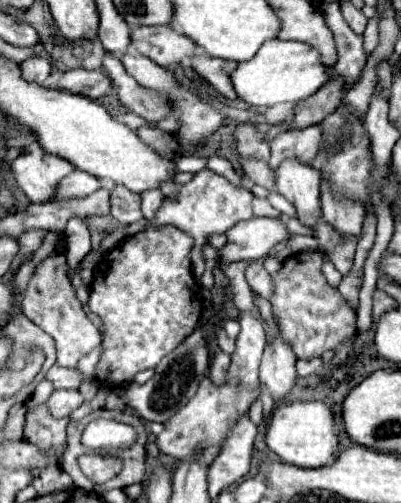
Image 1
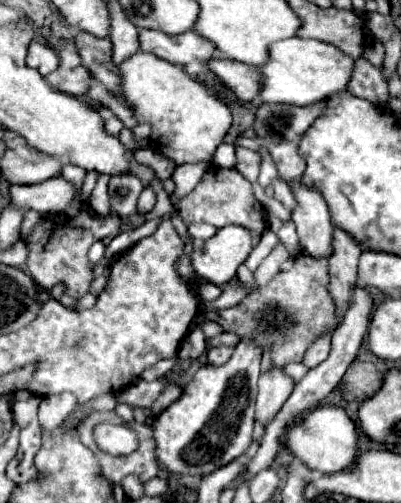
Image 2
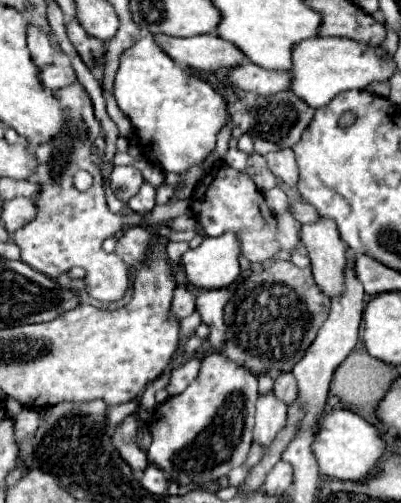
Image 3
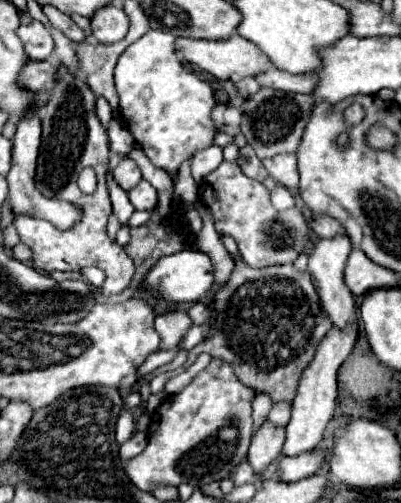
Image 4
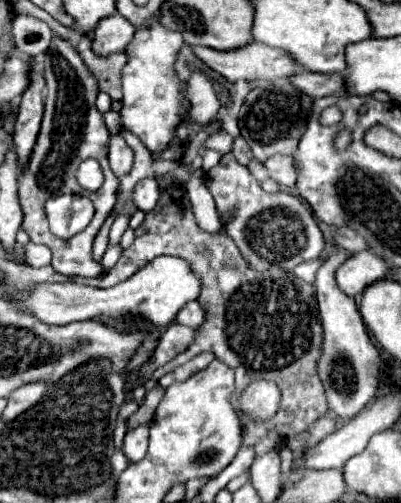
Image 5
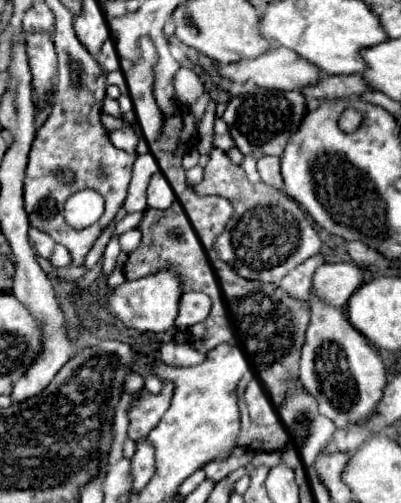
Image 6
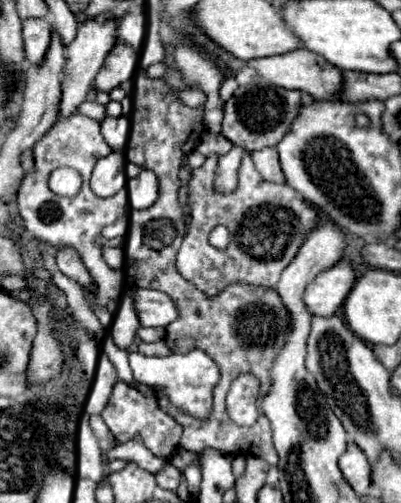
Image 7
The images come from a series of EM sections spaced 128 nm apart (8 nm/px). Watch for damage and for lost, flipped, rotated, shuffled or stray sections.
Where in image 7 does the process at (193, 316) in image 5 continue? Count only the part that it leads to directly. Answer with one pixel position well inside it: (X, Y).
(154, 309)

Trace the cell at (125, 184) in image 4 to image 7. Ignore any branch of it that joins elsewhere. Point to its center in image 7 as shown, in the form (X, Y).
(118, 133)

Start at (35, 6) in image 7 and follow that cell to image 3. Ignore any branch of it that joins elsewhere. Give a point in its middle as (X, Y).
(42, 51)

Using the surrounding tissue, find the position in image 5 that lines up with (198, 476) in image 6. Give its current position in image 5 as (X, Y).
(186, 480)

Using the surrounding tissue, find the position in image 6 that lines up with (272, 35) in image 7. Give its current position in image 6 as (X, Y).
(270, 39)

